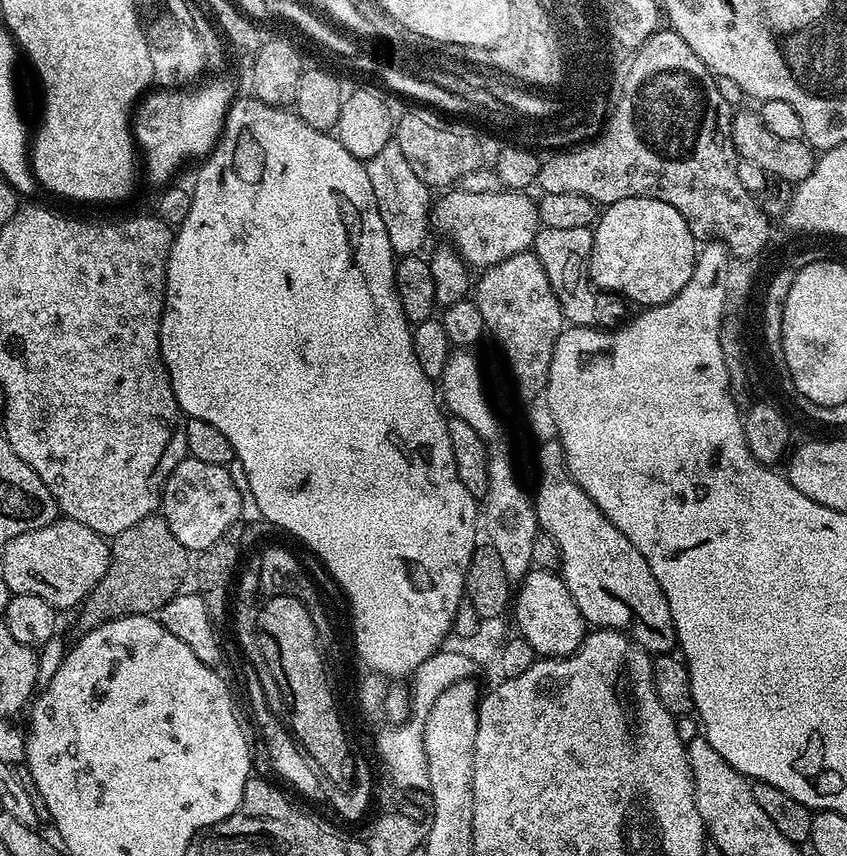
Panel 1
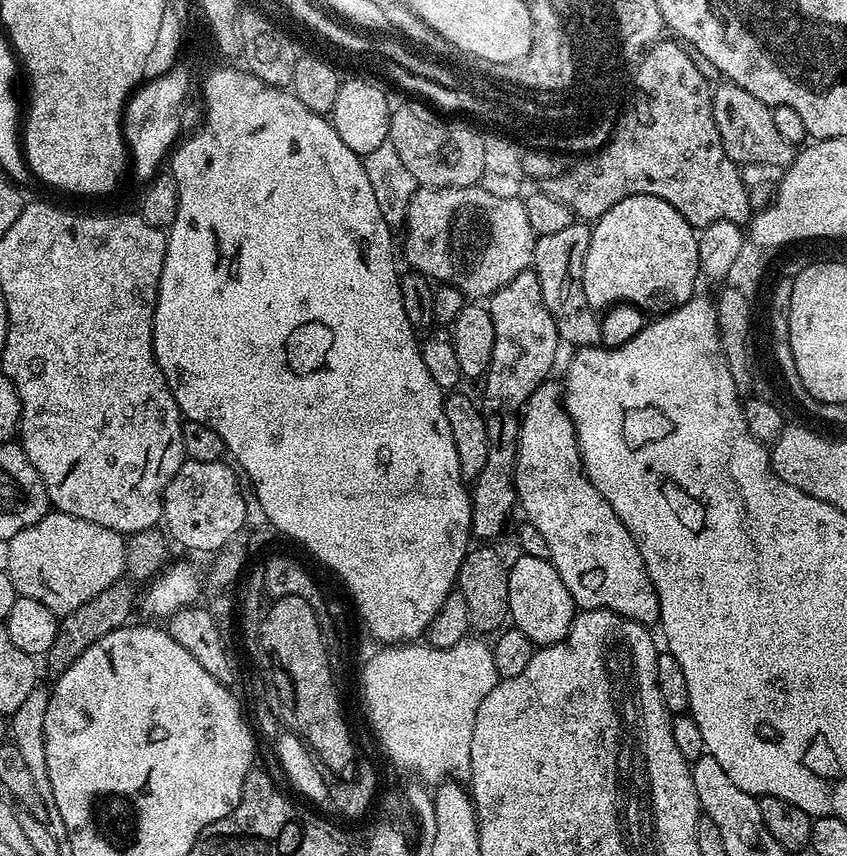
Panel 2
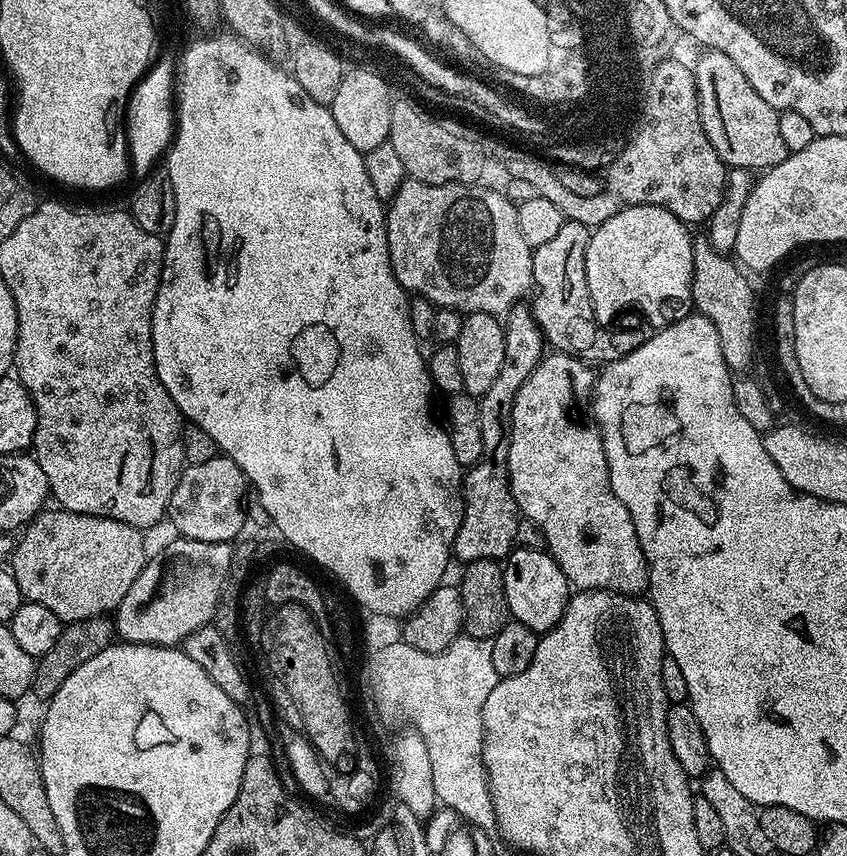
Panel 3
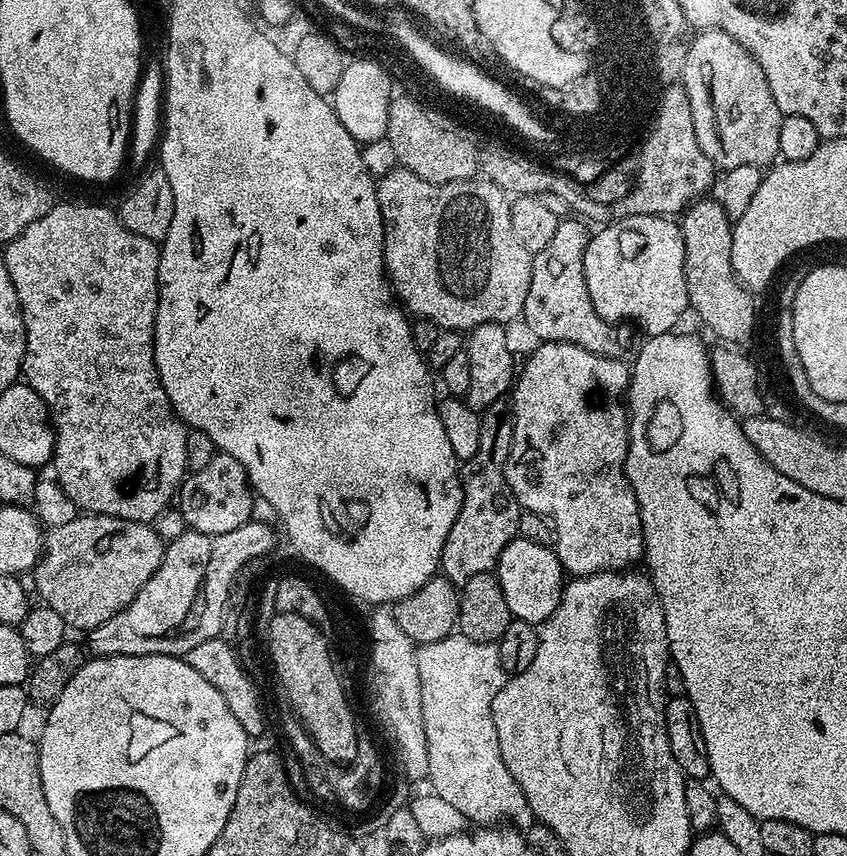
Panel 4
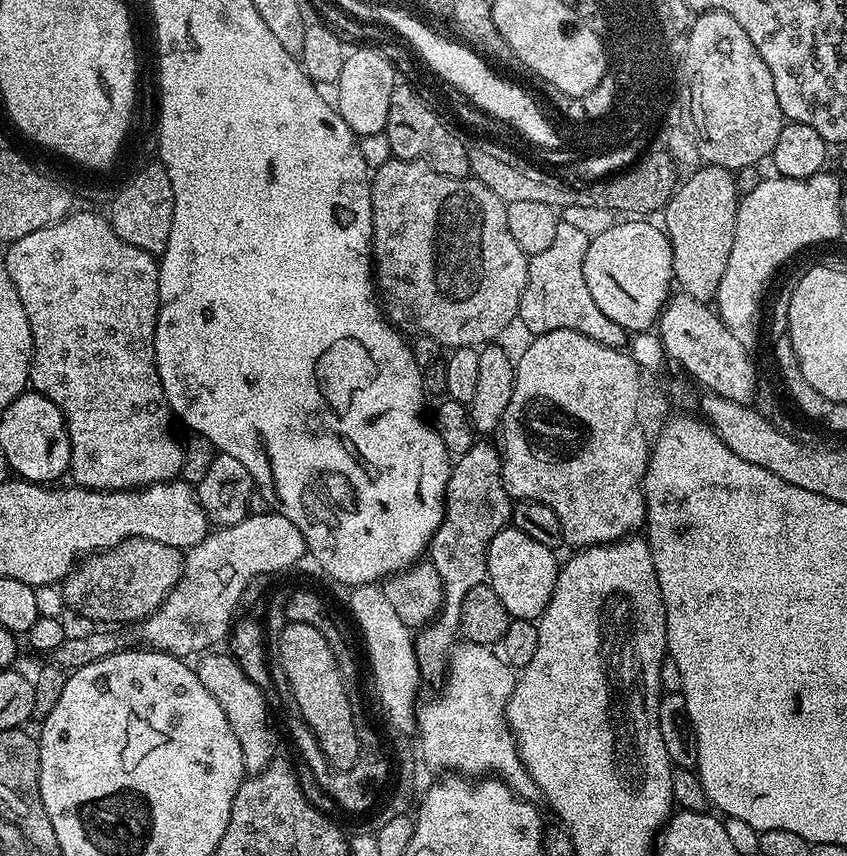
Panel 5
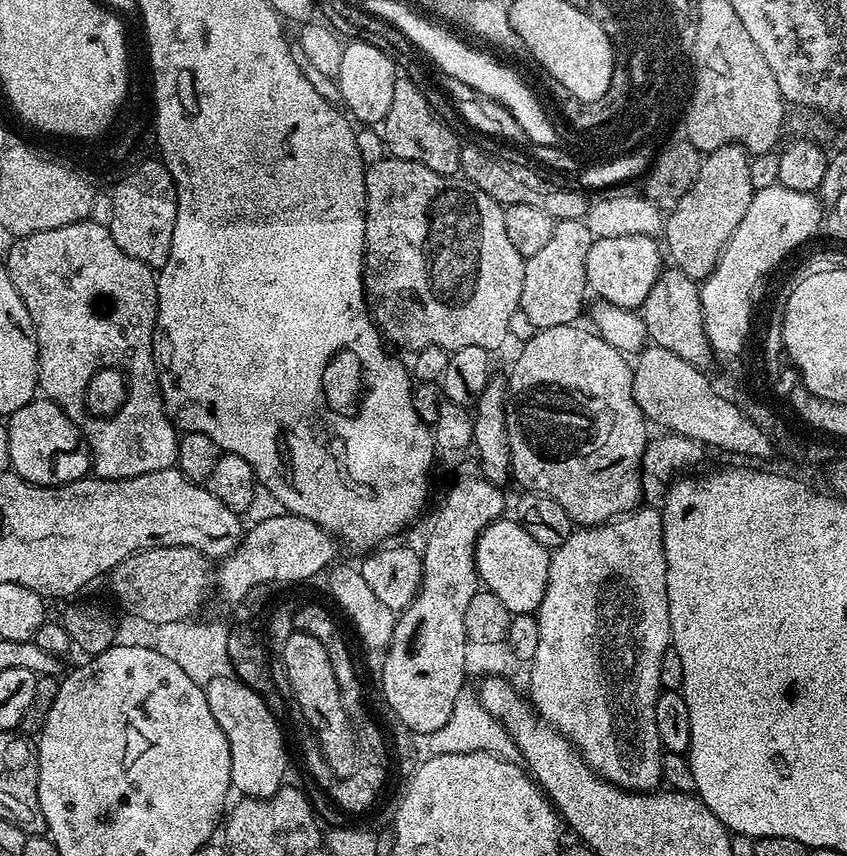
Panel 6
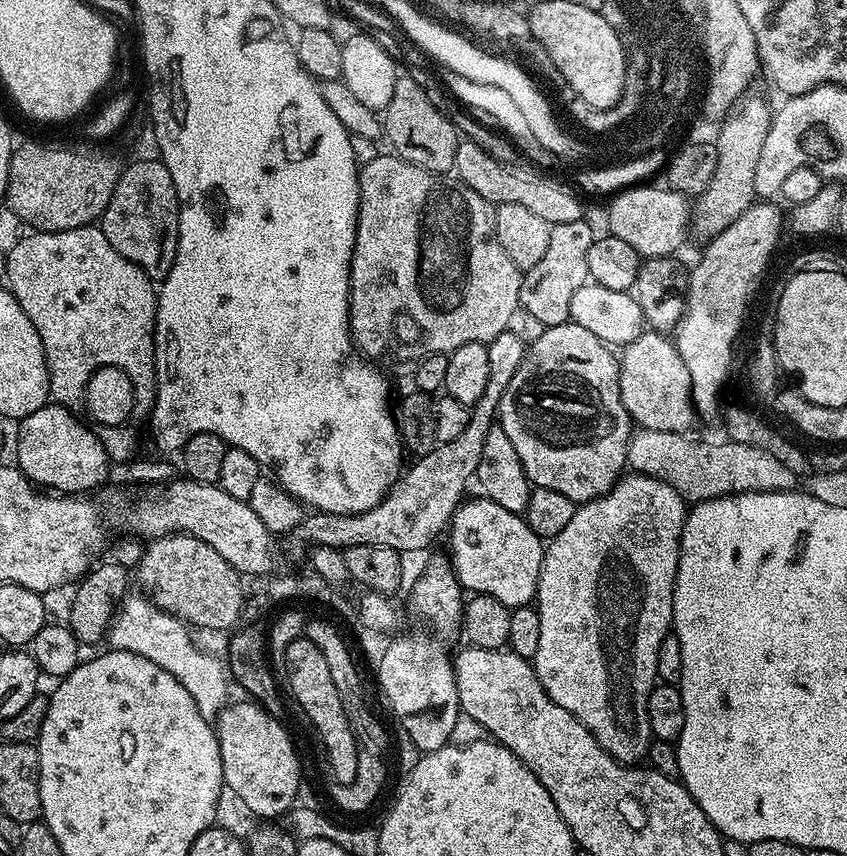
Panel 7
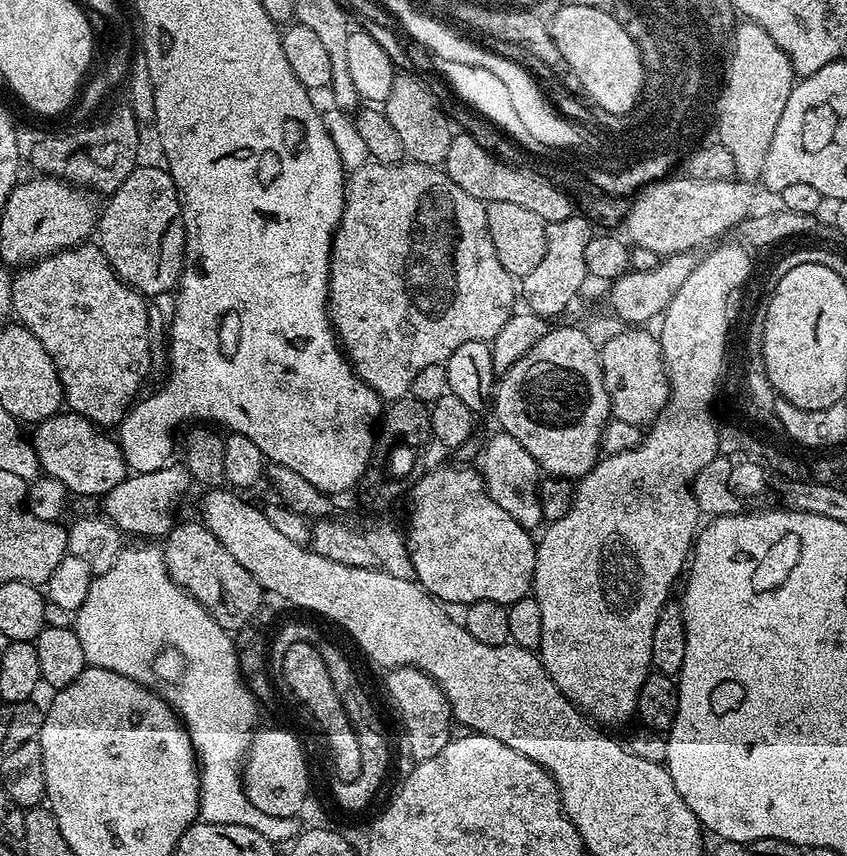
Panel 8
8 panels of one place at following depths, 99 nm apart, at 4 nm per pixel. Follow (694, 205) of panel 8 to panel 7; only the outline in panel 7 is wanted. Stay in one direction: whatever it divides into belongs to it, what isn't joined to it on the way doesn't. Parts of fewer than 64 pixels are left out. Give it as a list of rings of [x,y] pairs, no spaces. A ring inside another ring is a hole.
[[[646,186],[626,187],[617,191],[611,197],[612,205],[608,208],[608,228],[611,235],[622,238],[622,242],[627,242],[634,246],[634,250],[640,253],[641,257],[650,256],[671,256],[677,250],[676,247],[684,240],[684,231],[687,233],[690,228],[690,200],[689,197],[680,192],[673,192],[667,186],[661,188],[642,188]]]

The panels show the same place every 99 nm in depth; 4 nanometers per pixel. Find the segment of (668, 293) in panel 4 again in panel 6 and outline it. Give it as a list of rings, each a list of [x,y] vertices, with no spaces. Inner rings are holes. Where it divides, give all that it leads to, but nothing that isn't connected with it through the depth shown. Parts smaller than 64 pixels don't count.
[[[626,234],[622,238],[593,239],[590,254],[586,254],[586,278],[589,289],[601,300],[619,308],[639,310],[650,294],[650,286],[662,271],[662,248],[653,237]]]

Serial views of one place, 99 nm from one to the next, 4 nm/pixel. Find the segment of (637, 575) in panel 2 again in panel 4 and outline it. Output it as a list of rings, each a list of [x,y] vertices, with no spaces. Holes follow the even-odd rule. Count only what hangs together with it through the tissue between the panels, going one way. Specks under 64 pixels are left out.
[[[547,342],[539,345],[540,349],[524,364],[524,369],[519,369],[514,380],[514,387],[510,392],[510,415],[514,422],[514,438],[510,458],[506,466],[506,478],[514,498],[519,502],[525,512],[542,514],[552,523],[552,529],[556,535],[554,551],[560,559],[560,565],[565,573],[573,577],[589,576],[595,572],[618,572],[631,569],[644,560],[644,531],[642,530],[642,518],[640,507],[636,501],[636,492],[624,472],[624,463],[628,457],[628,409],[624,403],[628,391],[630,368],[623,360],[611,360],[602,358],[598,354],[590,354],[590,350],[582,350],[573,344],[550,344]]]

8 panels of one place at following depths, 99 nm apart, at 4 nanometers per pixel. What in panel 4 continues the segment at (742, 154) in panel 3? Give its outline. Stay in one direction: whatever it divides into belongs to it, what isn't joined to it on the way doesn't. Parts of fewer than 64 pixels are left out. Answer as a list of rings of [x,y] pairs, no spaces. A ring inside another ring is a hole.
[[[705,28],[697,31],[692,36],[689,52],[687,73],[682,81],[682,87],[686,98],[690,100],[694,138],[698,138],[698,146],[702,146],[702,154],[706,154],[706,158],[710,158],[720,170],[727,170],[734,166],[771,165],[780,154],[778,129],[782,127],[782,113],[778,110],[778,102],[774,102],[770,94],[770,82],[766,82],[766,74],[762,74],[762,66],[758,66],[756,59],[721,28]]]

